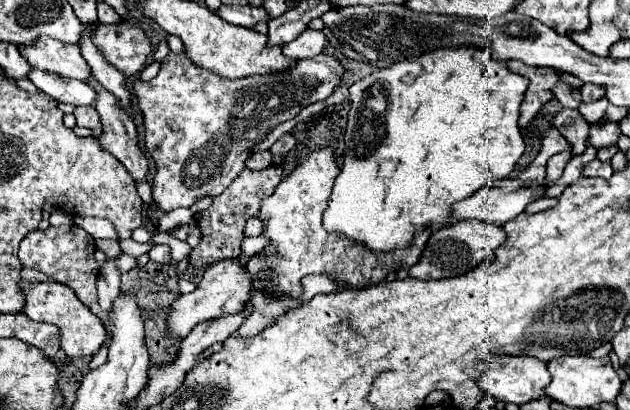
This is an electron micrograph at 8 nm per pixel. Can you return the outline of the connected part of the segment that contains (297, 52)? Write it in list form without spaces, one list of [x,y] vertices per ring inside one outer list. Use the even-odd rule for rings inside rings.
[[[306,28],[296,40],[284,44],[284,54],[288,58],[314,58],[314,56],[322,54],[328,44],[330,42],[322,30]]]

